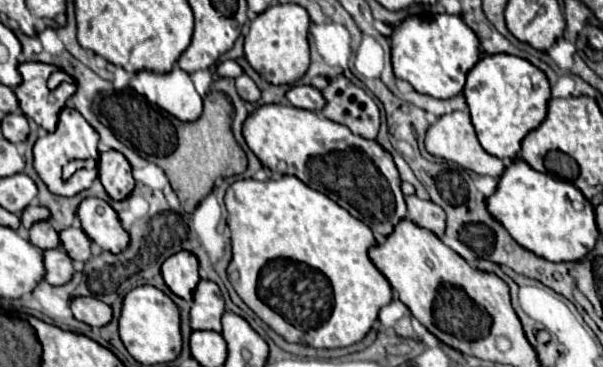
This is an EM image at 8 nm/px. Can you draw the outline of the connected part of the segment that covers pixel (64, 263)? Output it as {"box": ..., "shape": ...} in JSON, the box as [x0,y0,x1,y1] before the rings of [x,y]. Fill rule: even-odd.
{"box":[45,250,75,286],"shape":[[[47,250],[45,252],[45,280],[53,286],[63,286],[71,280],[75,268],[71,264],[71,258],[63,250]]]}

